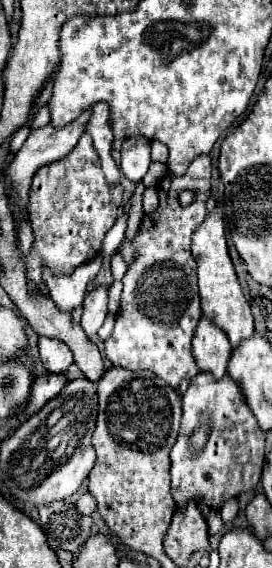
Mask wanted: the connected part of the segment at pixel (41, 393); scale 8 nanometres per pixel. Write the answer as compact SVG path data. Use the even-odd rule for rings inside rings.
M48 374L48 376L38 376L38 378L34 378L34 384L32 384L32 392L30 392L30 402L28 402L28 408L26 408L26 418L22 418L22 422L24 420L28 420L32 414L36 414L50 398L54 398L54 396L58 396L60 392L62 392L62 388L64 388L64 384L66 384L66 378L64 378L64 374Z

